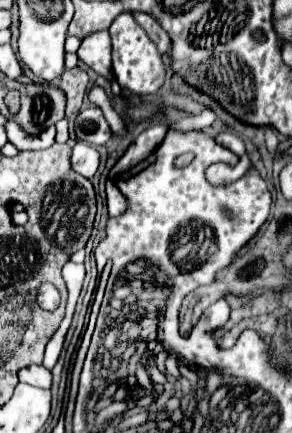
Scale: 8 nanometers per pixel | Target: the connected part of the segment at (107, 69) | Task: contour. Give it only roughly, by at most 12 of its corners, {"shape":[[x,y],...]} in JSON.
{"shape":[[94,31],[82,39],[78,59],[109,82],[108,31]]}

